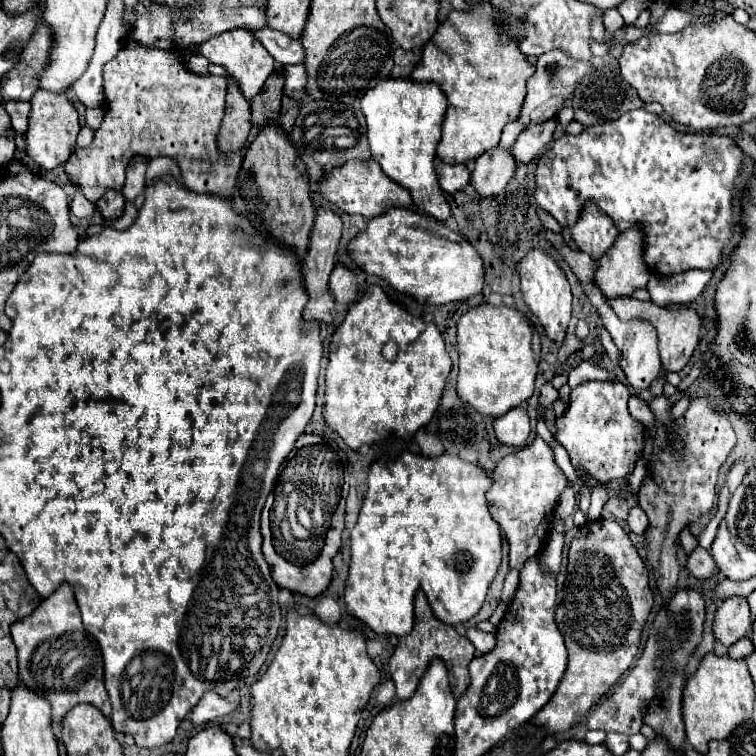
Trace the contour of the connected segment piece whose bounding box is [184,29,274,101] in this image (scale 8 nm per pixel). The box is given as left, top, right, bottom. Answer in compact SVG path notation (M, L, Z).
M234 29L234 31L226 31L220 33L218 37L210 37L208 41L204 41L202 45L194 45L192 49L184 49L184 55L192 55L198 53L202 57L206 57L210 63L214 65L222 65L226 69L226 75L236 83L242 91L242 95L250 101L264 85L264 81L272 75L274 71L274 57L262 47L262 43L254 41L252 33L248 29Z

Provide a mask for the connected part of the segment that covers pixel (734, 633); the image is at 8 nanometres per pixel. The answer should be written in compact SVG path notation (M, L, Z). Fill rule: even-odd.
M730 597L718 605L714 617L714 635L724 647L730 647L738 639L746 637L750 627L750 607L744 597Z

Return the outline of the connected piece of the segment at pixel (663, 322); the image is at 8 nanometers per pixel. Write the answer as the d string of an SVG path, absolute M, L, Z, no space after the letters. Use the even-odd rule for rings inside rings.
M608 299L610 307L618 315L618 319L646 319L654 325L658 335L658 351L664 373L680 371L688 359L692 357L696 345L698 345L698 333L700 333L700 315L690 307L680 309L668 309L668 307L656 307L652 301L638 301L638 299Z

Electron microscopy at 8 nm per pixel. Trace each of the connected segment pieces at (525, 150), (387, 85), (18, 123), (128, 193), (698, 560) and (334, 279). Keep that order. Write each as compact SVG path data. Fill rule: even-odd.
M552 119L538 125L530 125L526 131L522 131L510 149L516 165L534 161L550 145L554 127L556 127L556 121Z
M384 79L362 97L372 159L380 163L386 177L410 191L418 213L430 215L440 223L450 217L450 205L434 171L446 105L446 95L436 83L416 83L410 79Z
M12 100L6 102L5 106L6 111L10 115L14 130L18 133L25 133L28 128L28 114L31 109L30 102Z
M134 157L126 169L126 181L122 187L122 195L126 201L134 201L144 191L144 173L146 173L146 159Z
M696 547L690 555L688 555L688 563L686 563L688 571L698 577L698 579L708 579L716 573L716 563L712 559L712 555L702 549L702 547Z
M338 265L330 275L330 293L334 295L334 301L340 303L344 309L356 301L358 289L354 281L354 273L342 265Z

